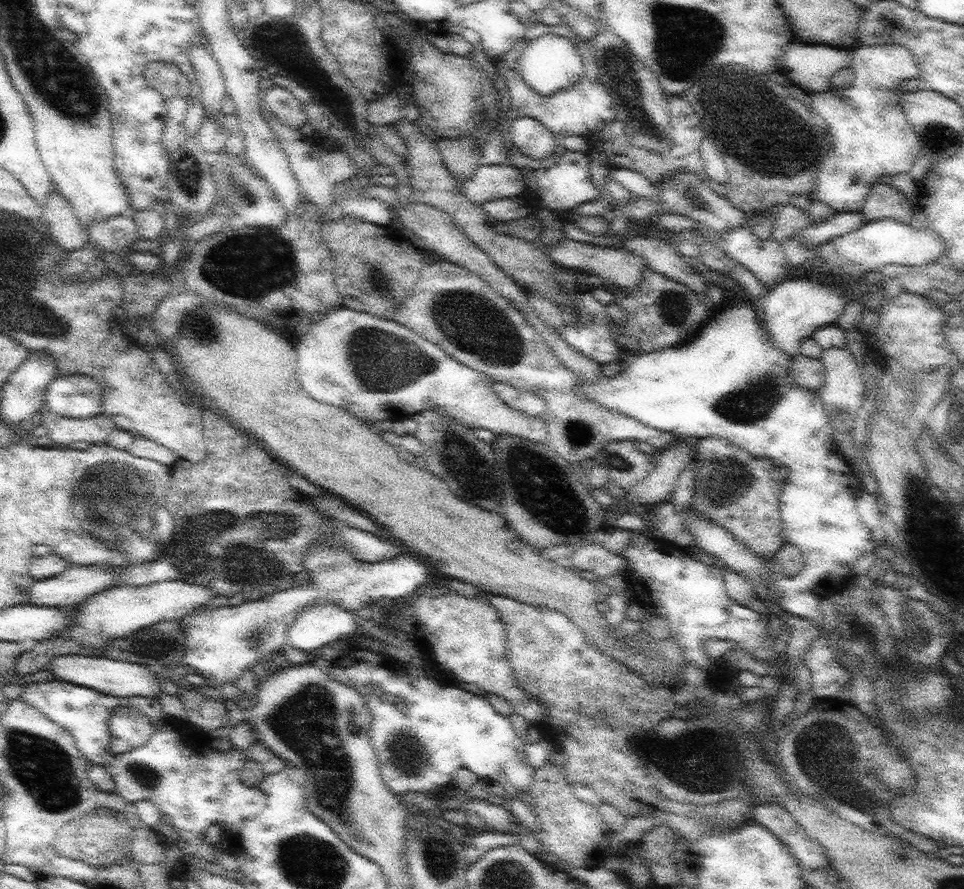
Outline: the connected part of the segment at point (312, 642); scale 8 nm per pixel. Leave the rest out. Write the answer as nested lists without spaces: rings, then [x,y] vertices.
[[[336,603],[316,605],[302,611],[287,630],[289,645],[299,650],[316,650],[334,640],[359,633],[362,622],[354,611]]]

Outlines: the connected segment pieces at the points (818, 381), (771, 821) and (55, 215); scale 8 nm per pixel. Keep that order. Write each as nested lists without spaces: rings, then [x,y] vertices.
[[[800,353],[792,358],[788,376],[792,378],[794,384],[808,388],[808,390],[818,391],[825,383],[826,368],[821,359],[810,358]]]
[[[776,802],[756,805],[752,814],[754,820],[766,826],[790,847],[790,852],[794,853],[802,868],[814,870],[832,867],[826,850],[808,835],[784,805]]]
[[[56,188],[48,193],[42,221],[48,223],[49,234],[54,243],[69,253],[90,242],[89,231],[84,221],[78,219],[70,201]]]

